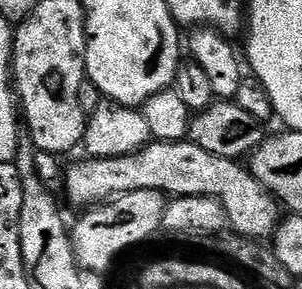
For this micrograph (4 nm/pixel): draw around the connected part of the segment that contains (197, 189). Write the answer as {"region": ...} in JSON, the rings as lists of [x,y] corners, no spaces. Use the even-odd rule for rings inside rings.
{"region":[[[187,138],[173,143],[153,140],[144,148],[112,158],[85,158],[82,164],[64,173],[64,184],[65,196],[77,210],[96,208],[106,200],[135,190],[159,190],[169,198],[206,196],[223,206],[232,231],[260,242],[268,241],[283,219],[283,208],[277,197],[253,177],[244,163],[219,158],[219,154],[202,150]]]}

